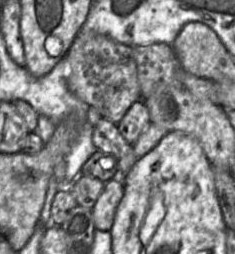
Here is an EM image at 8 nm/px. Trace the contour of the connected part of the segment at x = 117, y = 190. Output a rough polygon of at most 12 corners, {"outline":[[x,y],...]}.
{"outline":[[121,179],[104,182],[92,208],[95,227],[110,231],[124,195]]}

